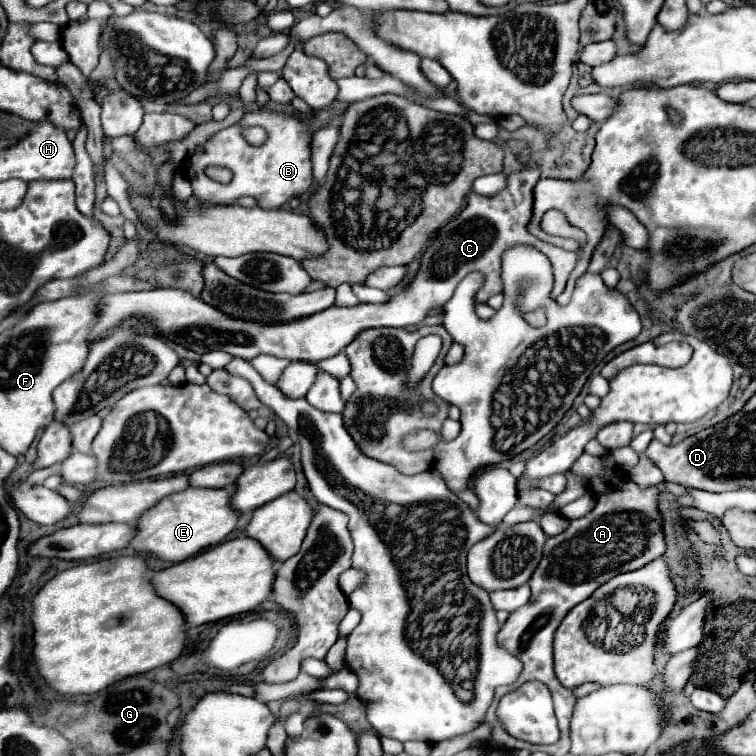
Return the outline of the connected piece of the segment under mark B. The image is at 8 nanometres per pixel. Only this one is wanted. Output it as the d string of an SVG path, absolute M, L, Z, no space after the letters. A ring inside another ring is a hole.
M254 109L254 111L246 111L244 117L228 127L228 129L222 129L220 133L216 133L210 141L206 141L202 147L196 149L196 153L186 161L184 165L184 173L186 177L190 179L192 183L192 189L194 189L194 195L202 201L202 203L232 203L236 201L238 197L242 195L252 195L260 207L266 207L266 209L278 209L280 205L284 205L290 197L296 197L296 195L302 195L310 185L312 185L312 163L310 163L310 127L302 121L298 121L296 117L290 117L290 115L284 115L284 113L276 113L276 111L268 111L268 109ZM246 127L264 127L266 129L266 135L268 139L262 143L262 145L250 145L244 135L242 135L242 129ZM206 167L226 167L232 171L232 181L230 183L220 183L214 179L210 179L204 169Z

